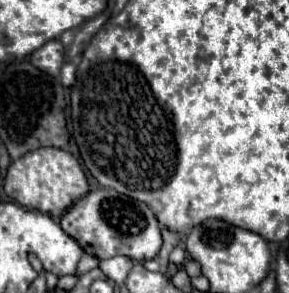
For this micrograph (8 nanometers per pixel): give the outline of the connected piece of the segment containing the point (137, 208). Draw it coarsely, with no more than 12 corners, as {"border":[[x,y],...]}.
{"border":[[91,190],[61,228],[99,260],[143,262],[163,238],[153,210]]}

